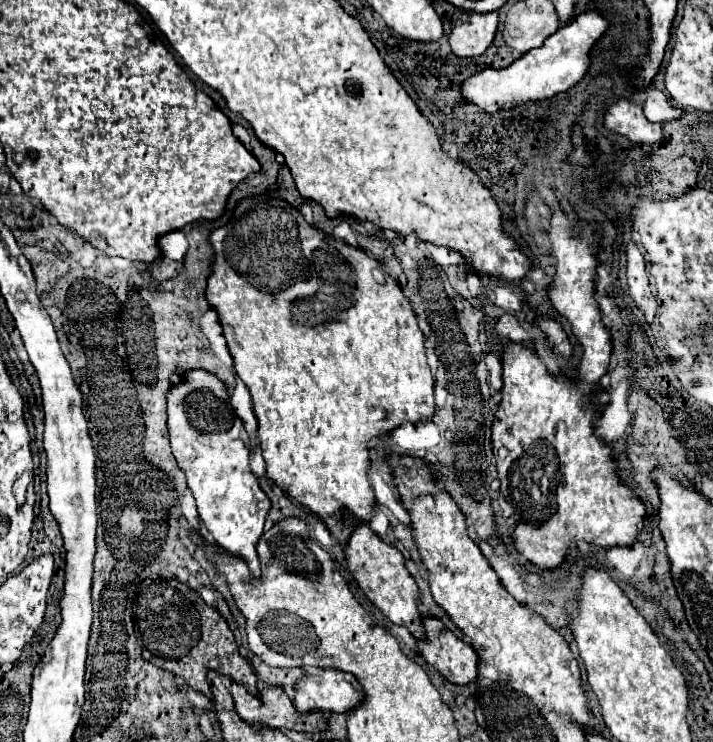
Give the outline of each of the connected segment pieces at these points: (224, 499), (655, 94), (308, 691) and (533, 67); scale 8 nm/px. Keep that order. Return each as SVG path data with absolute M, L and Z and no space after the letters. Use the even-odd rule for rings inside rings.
M188 370L184 382L178 386L172 386L168 394L168 432L170 432L172 454L188 478L188 488L192 490L194 500L198 504L200 520L204 522L208 532L214 536L216 544L230 556L246 562L250 568L250 574L258 578L260 562L256 554L256 544L264 532L270 500L262 492L256 476L250 470L250 448L242 440L242 420L230 408L226 386L214 374L206 370Z
M656 88L650 90L650 94L646 96L642 108L644 108L644 114L646 114L646 118L650 122L664 124L668 120L674 120L674 118L682 116L682 110L676 108L676 106L670 106L666 94L660 92L660 90L656 90Z
M324 670L322 676L304 676L298 682L294 706L302 714L310 714L314 710L346 714L354 710L362 698L364 690L352 674Z
M582 12L578 18L574 18L574 22L562 26L558 32L546 38L546 42L540 48L534 48L522 58L518 58L516 62L512 62L512 66L498 68L498 70L484 68L474 76L470 76L468 80L464 80L460 88L464 102L476 104L488 114L496 114L508 108L514 110L528 102L548 100L560 92L566 92L586 76L590 68L590 52L596 46L596 42L604 36L608 26L610 22L602 18L602 14Z

